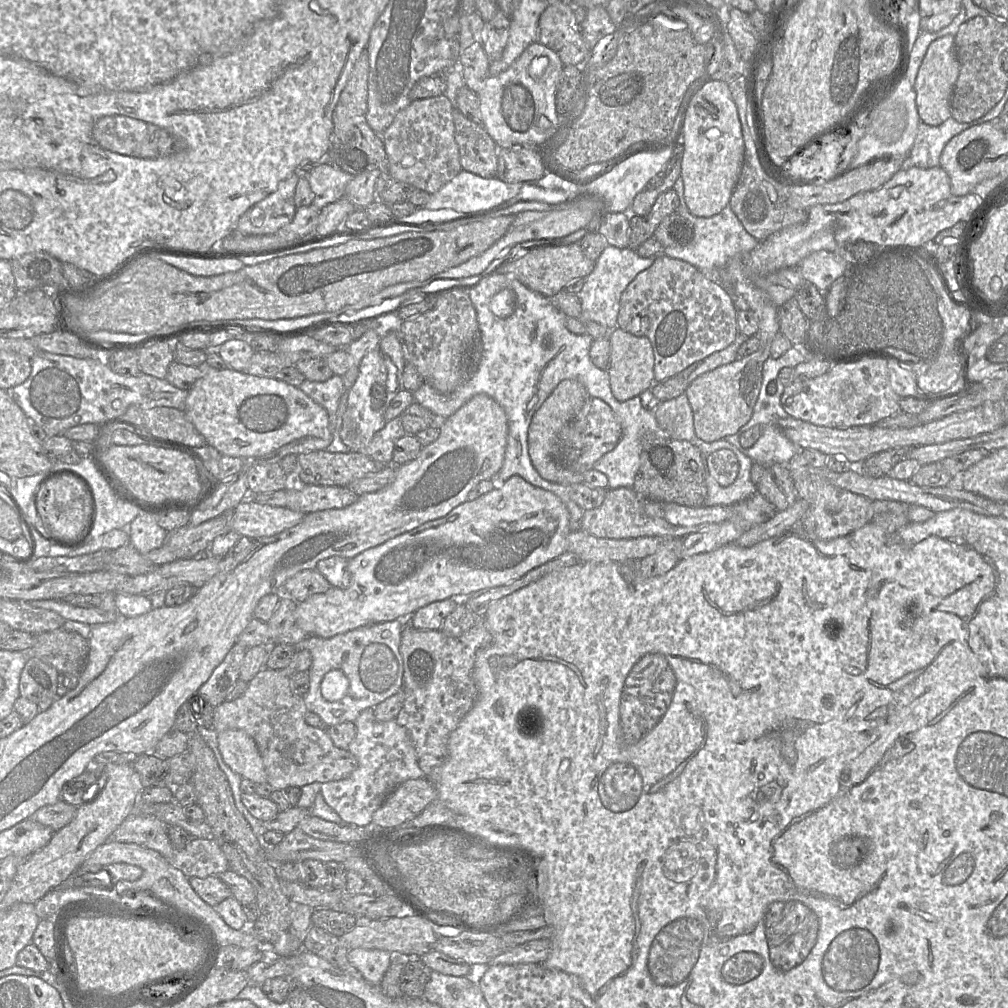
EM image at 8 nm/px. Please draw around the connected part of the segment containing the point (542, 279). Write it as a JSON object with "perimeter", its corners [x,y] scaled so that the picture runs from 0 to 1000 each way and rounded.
{"perimeter":[[[574,241],[563,243],[538,243],[522,249],[515,256],[499,261],[491,270],[507,273],[544,296],[548,296],[570,276],[581,276],[587,269],[590,260],[583,256]]]}

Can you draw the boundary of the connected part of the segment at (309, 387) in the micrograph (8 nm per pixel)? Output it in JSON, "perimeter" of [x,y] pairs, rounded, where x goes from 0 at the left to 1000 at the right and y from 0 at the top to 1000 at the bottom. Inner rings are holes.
{"perimeter":[[[330,372],[322,379],[313,379],[303,376],[296,385],[318,402],[324,408],[327,415],[331,414],[337,396],[343,389],[340,374],[335,372]]]}

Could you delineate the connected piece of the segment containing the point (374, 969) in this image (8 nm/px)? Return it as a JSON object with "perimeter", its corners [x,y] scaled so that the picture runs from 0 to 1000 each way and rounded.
{"perimeter":[[[352,940],[346,942],[344,948],[360,970],[370,977],[377,977],[388,954],[394,953],[403,957],[407,953],[404,946],[378,941]]]}

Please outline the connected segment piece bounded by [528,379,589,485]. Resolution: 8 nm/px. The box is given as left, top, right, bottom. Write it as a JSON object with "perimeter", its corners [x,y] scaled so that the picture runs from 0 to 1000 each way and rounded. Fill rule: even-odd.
{"perimeter":[[[561,376],[552,383],[529,412],[524,427],[524,448],[529,462],[539,475],[561,481],[578,478],[579,469],[563,464],[556,454],[556,430],[583,395],[581,385],[574,378]]]}

